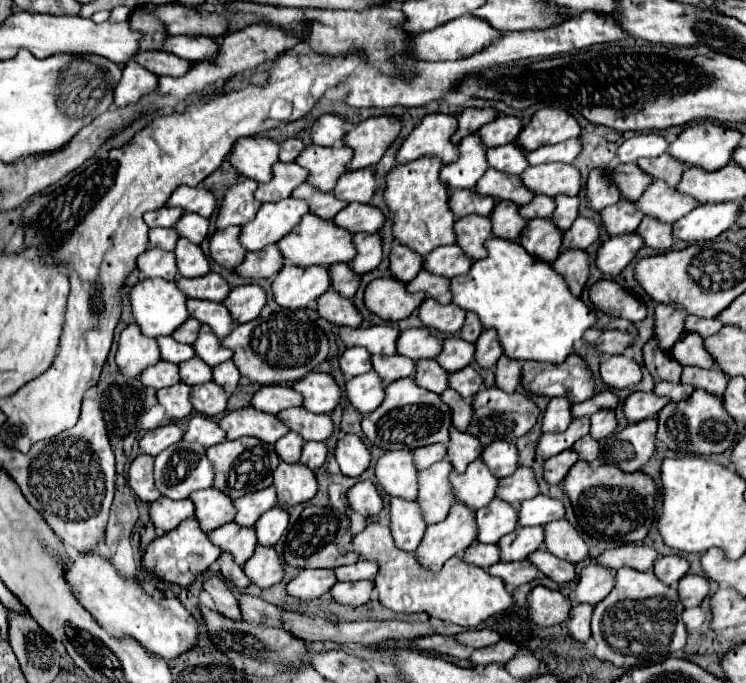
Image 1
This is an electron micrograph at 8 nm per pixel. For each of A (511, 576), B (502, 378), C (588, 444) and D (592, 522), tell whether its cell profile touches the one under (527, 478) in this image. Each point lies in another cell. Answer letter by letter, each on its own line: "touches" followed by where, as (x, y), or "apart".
A: apart
B: apart
C: apart
D: apart

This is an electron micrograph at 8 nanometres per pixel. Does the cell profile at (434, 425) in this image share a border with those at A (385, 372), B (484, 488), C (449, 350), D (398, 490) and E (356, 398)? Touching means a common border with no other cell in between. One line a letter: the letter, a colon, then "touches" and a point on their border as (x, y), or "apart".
A: touches (398, 379)
B: apart
C: apart
D: touches (397, 450)
E: touches (379, 404)

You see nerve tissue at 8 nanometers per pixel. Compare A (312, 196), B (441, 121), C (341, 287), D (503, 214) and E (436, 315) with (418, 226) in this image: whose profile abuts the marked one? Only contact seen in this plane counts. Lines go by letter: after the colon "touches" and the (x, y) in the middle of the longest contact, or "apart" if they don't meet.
A: apart
B: touches (421, 158)
C: apart
D: apart
E: apart

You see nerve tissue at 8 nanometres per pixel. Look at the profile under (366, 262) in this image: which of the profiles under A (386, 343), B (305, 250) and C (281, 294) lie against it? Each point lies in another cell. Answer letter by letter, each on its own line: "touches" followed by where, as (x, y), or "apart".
A: apart
B: touches (353, 249)
C: apart

